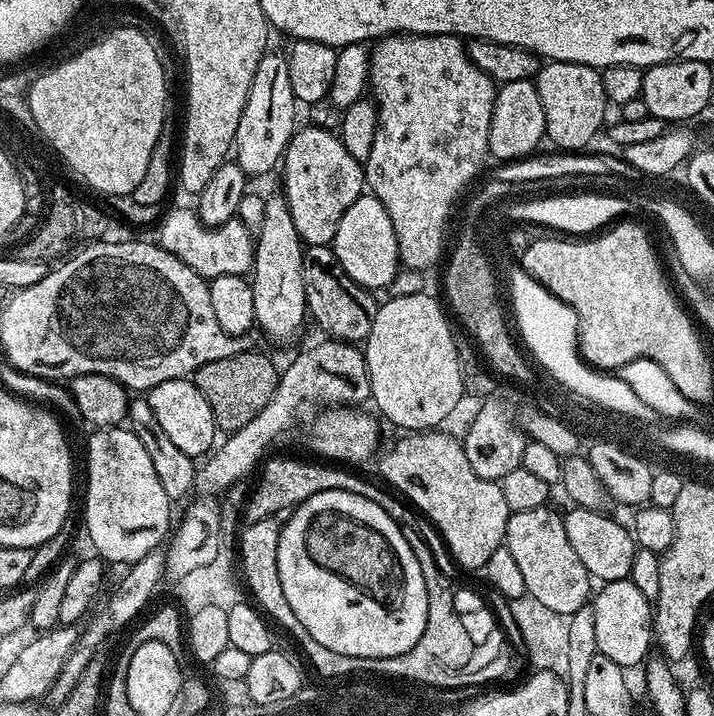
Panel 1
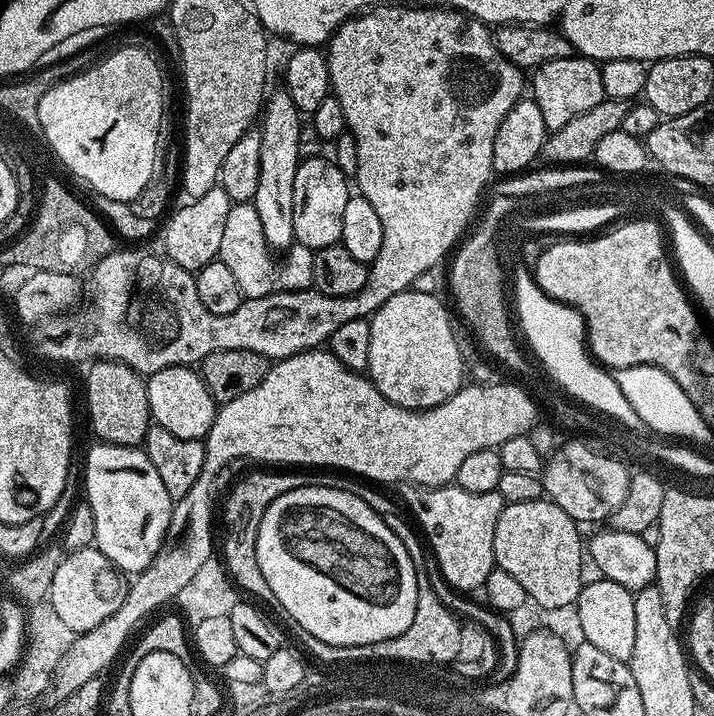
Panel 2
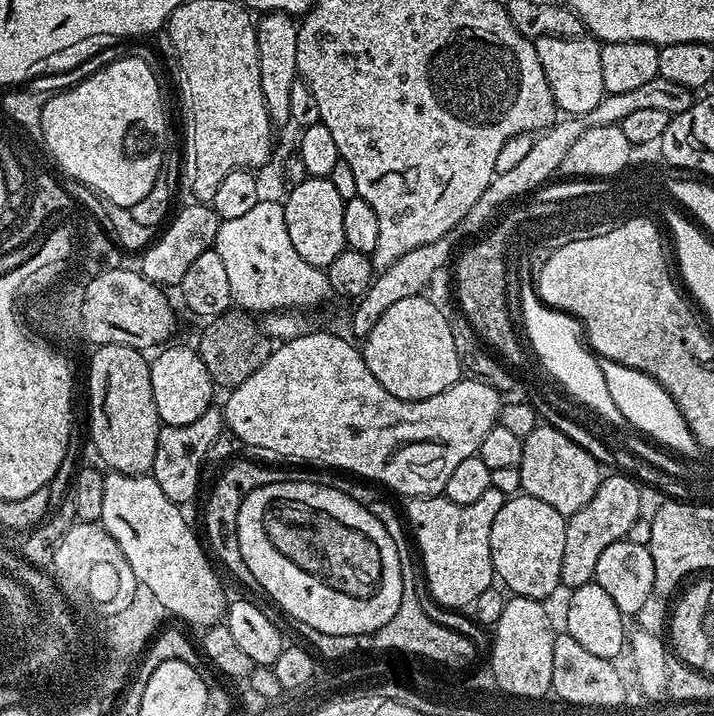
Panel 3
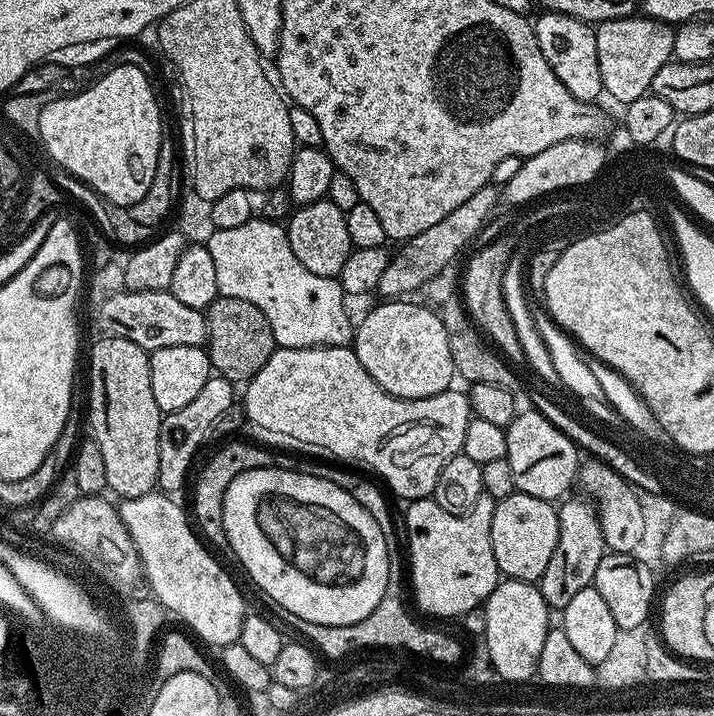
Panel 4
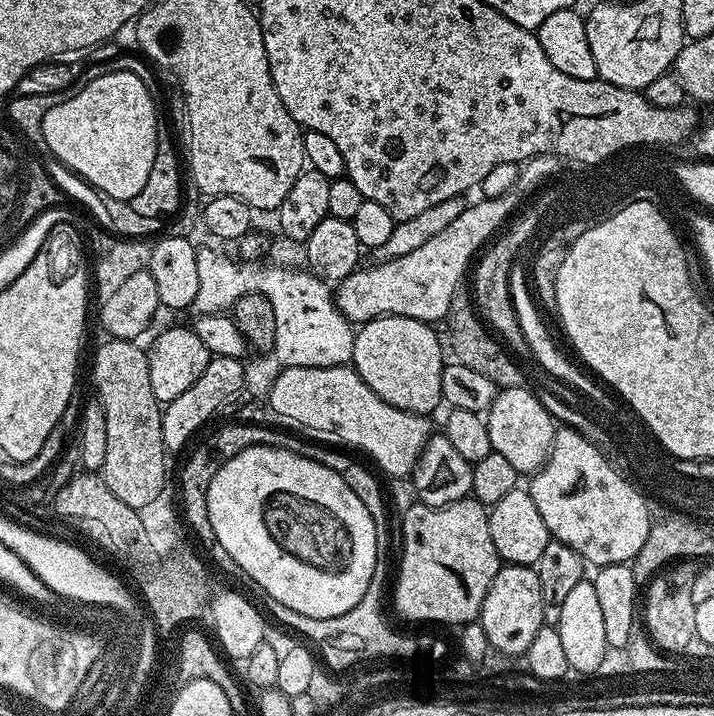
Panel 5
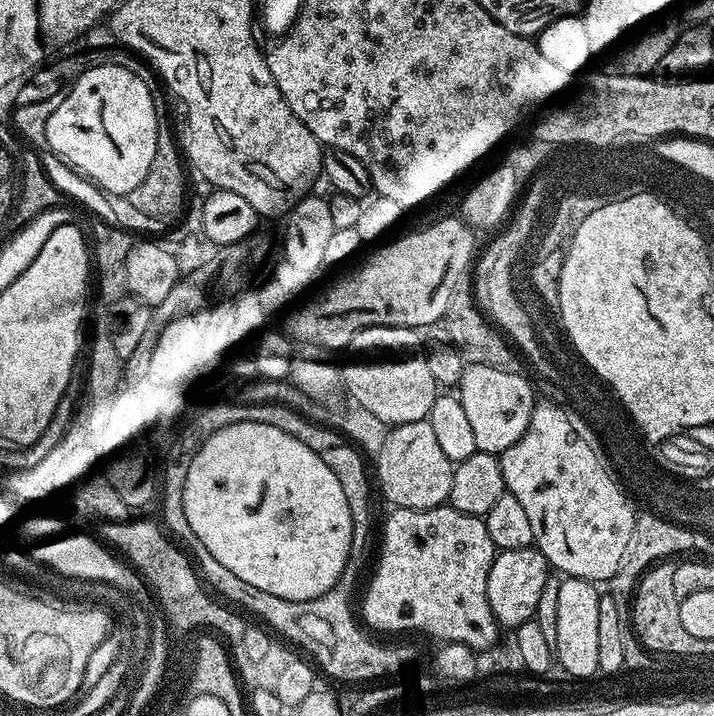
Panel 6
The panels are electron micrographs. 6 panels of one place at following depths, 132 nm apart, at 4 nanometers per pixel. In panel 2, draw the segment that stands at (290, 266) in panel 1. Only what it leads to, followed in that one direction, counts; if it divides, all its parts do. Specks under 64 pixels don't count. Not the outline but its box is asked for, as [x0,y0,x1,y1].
[251,90,302,250]

